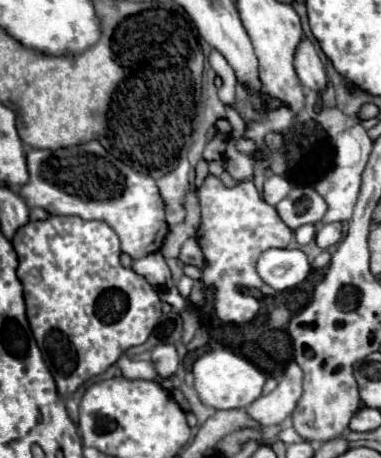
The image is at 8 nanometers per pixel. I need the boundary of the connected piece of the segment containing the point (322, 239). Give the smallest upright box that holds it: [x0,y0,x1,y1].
[315,223,343,249]

